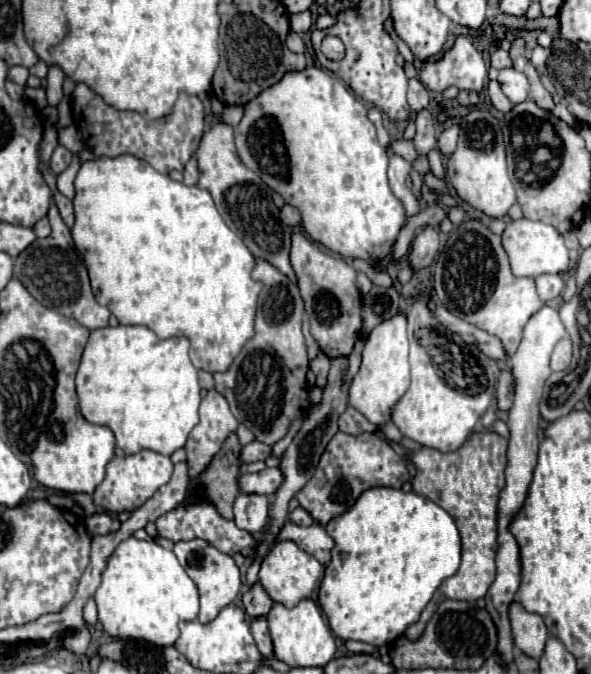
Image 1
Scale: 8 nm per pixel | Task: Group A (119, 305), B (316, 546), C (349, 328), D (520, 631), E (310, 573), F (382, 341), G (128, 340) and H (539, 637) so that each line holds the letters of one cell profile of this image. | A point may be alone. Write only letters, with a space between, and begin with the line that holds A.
A
B
C
D H
E
F
G

